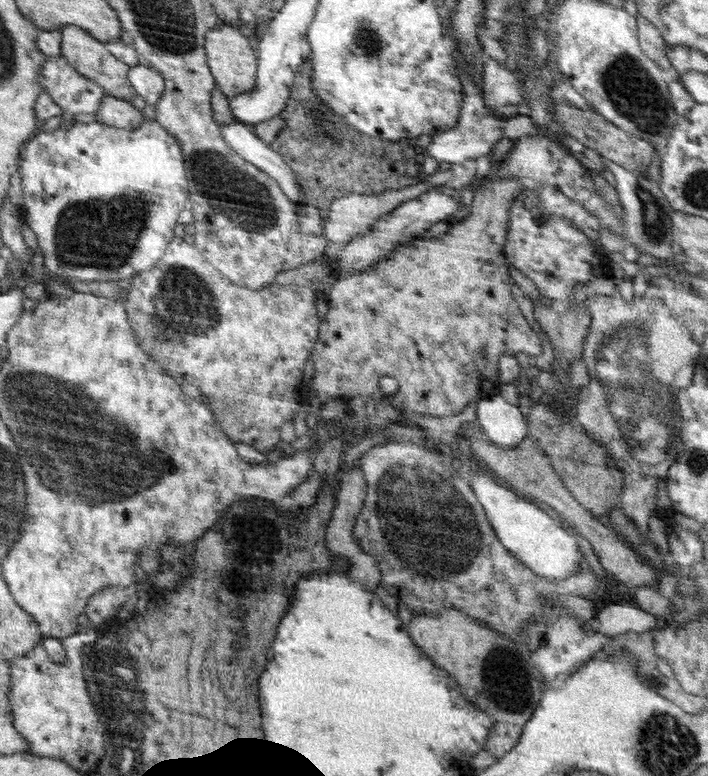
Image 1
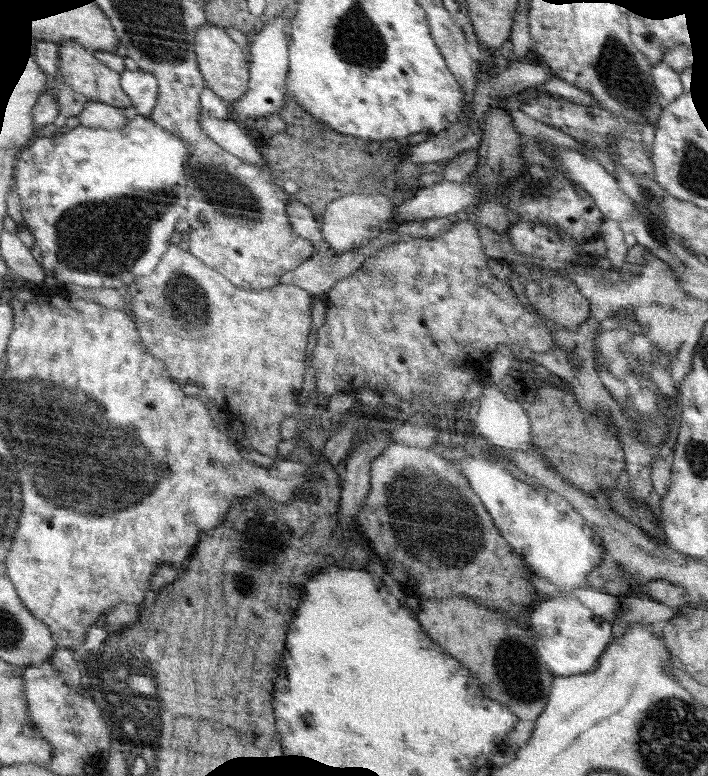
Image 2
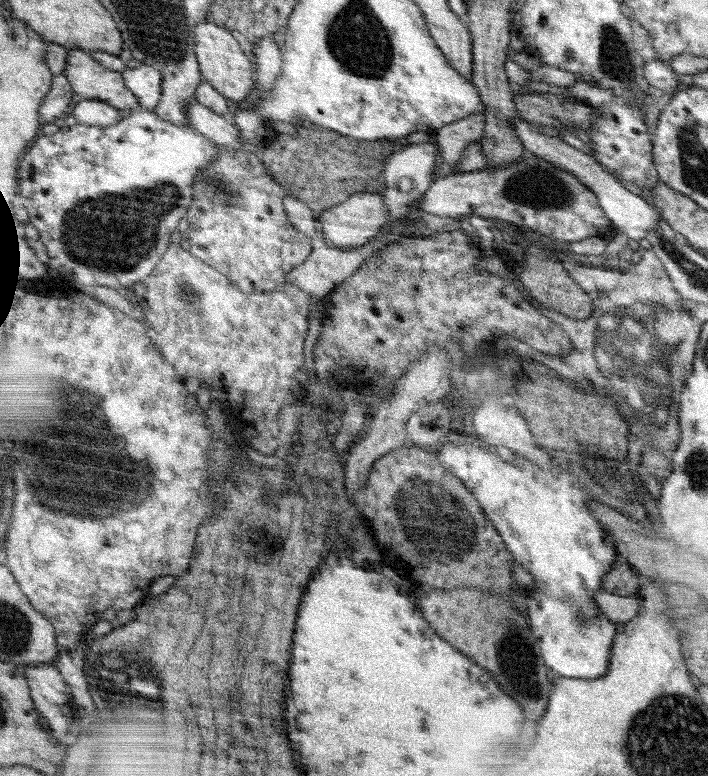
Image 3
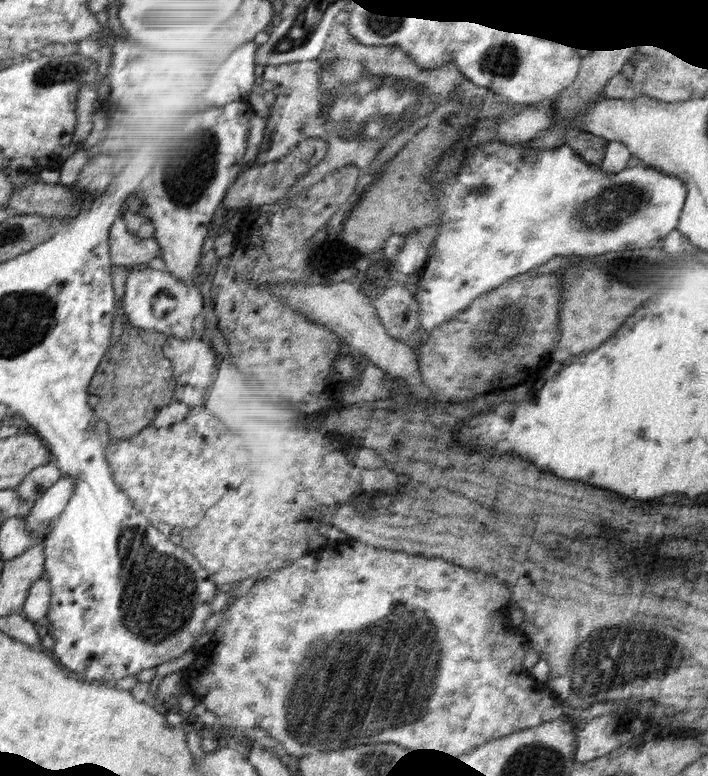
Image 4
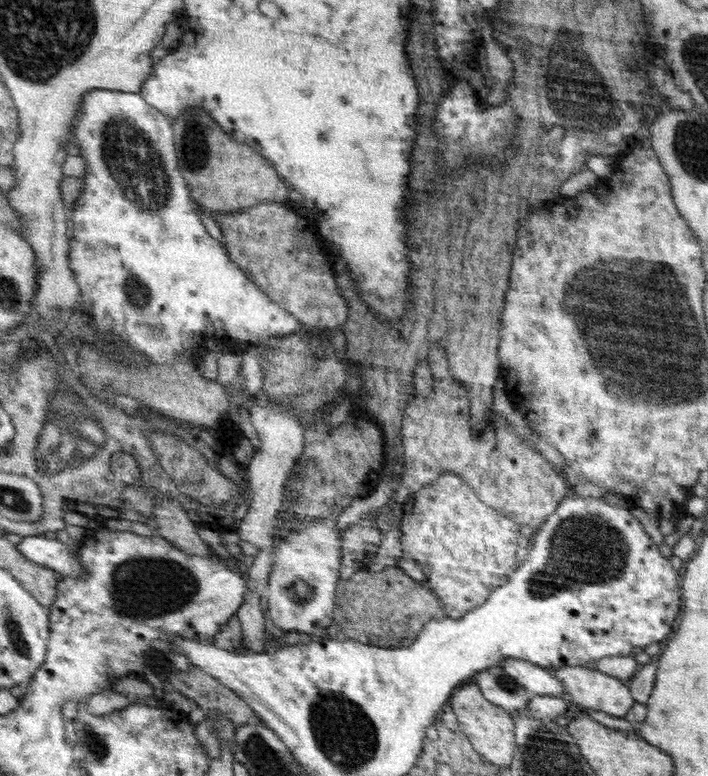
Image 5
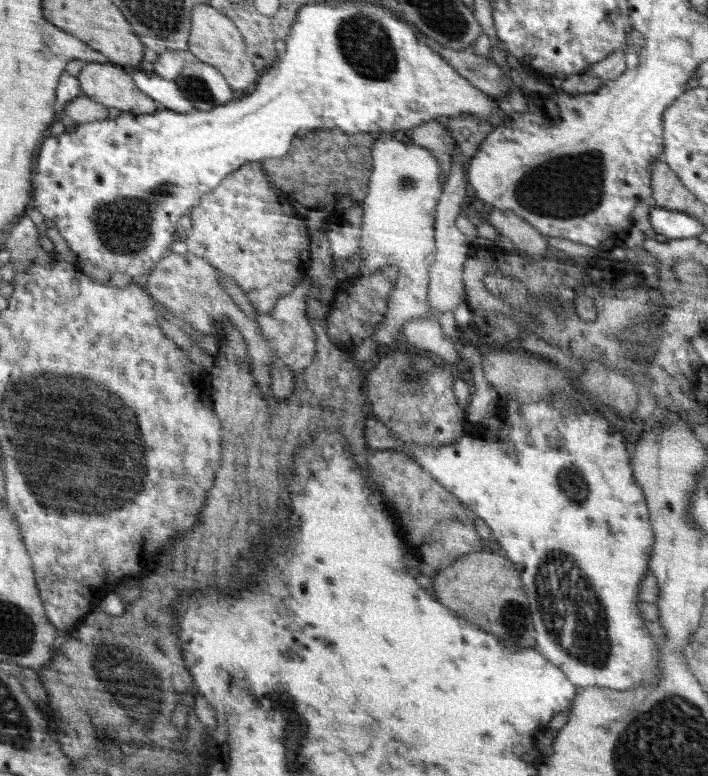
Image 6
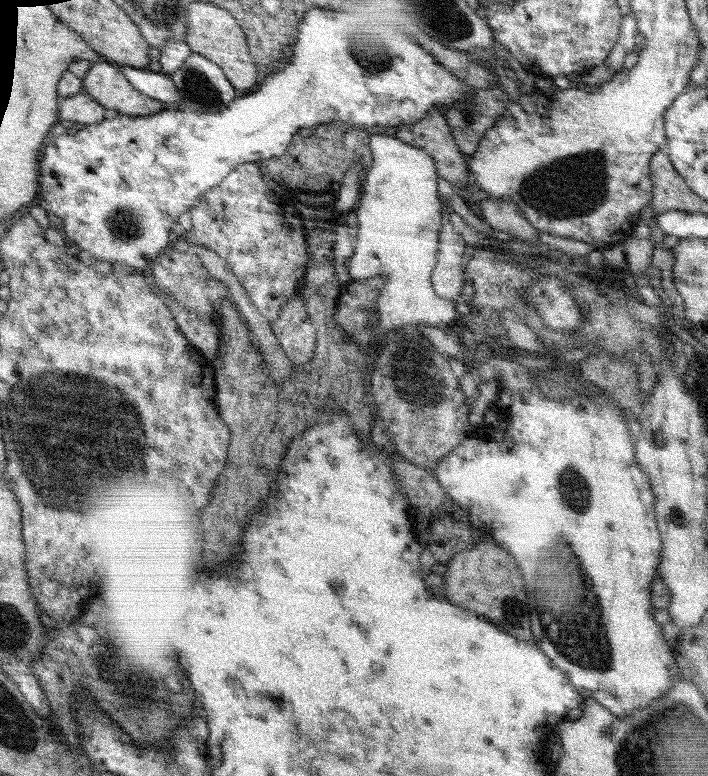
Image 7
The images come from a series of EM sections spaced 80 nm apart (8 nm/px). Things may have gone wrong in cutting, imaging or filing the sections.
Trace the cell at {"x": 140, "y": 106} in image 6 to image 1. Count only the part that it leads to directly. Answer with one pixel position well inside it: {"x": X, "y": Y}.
{"x": 88, "y": 55}

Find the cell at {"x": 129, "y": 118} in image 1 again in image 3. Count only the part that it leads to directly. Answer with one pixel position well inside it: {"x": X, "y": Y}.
{"x": 87, "y": 112}

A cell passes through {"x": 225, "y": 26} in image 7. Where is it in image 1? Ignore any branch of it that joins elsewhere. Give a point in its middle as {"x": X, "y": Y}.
{"x": 234, "y": 64}

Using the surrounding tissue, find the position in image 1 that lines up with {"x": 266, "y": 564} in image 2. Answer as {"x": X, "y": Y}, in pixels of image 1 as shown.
{"x": 261, "y": 561}

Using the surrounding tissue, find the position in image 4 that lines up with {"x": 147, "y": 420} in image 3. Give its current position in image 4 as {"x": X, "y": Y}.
{"x": 351, "y": 597}

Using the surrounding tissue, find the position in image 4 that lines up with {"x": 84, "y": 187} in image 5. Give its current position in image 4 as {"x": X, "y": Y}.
{"x": 596, "y": 154}

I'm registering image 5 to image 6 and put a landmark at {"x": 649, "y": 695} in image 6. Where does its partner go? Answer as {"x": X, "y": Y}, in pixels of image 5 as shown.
{"x": 61, "y": 79}

